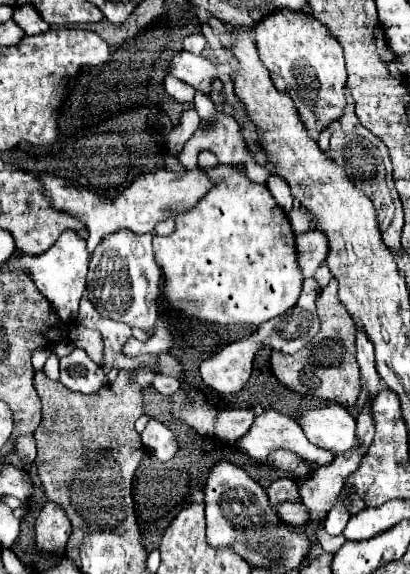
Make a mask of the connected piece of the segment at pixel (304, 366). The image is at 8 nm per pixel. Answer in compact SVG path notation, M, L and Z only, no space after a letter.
M332 280L320 292L318 314L320 314L320 332L300 352L292 356L272 352L270 372L276 376L280 384L298 394L312 394L330 402L338 402L342 406L354 406L360 396L360 374L358 374L358 362L354 358L354 322L350 314L342 308L342 302L338 300L336 280Z

